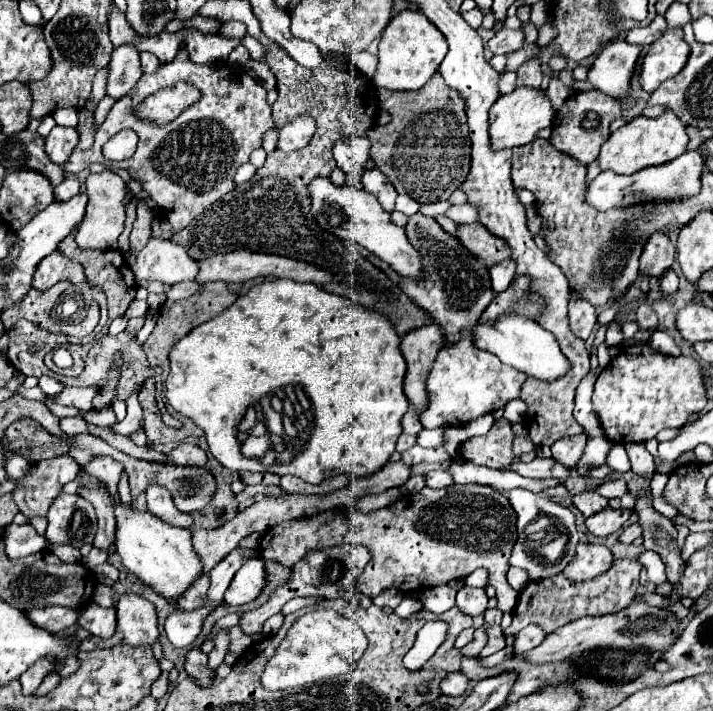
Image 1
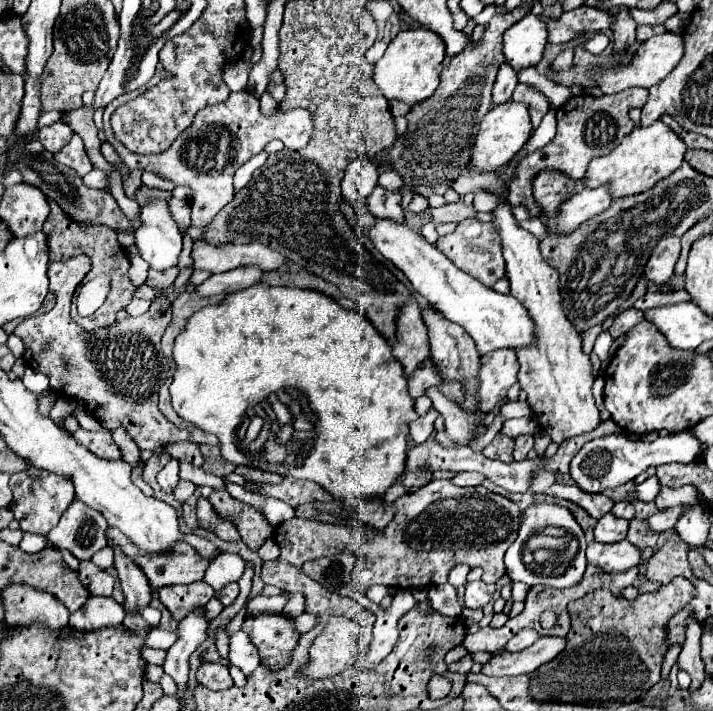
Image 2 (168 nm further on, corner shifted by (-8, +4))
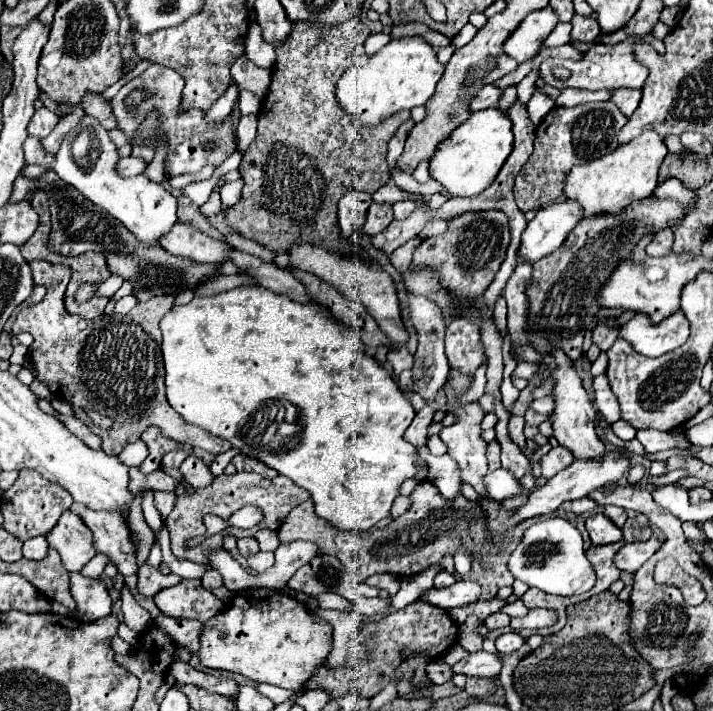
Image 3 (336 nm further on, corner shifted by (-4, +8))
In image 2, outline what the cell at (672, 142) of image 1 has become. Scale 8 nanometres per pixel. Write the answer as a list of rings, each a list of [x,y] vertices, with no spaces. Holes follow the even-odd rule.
[[[654,122],[646,128],[636,128],[630,136],[626,136],[614,152],[594,158],[586,168],[586,188],[608,186],[612,198],[624,198],[648,192],[660,180],[668,178],[674,170],[680,168],[682,156],[686,152],[686,144],[680,136],[676,136],[664,122]]]

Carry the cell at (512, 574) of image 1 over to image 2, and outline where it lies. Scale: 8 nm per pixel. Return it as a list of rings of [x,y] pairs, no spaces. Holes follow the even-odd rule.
[[[507,573],[494,584],[486,584],[486,582],[482,582],[482,580],[478,580],[478,582],[468,582],[468,584],[466,584],[466,596],[464,596],[466,606],[468,606],[468,608],[484,608],[484,604],[488,604],[488,602],[492,600],[494,590],[501,589],[503,586],[511,583],[512,580]]]

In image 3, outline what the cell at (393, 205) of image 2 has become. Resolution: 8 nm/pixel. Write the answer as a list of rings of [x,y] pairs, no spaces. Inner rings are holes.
[[[372,202],[368,208],[368,216],[366,216],[366,224],[364,224],[364,232],[368,236],[374,236],[378,232],[382,232],[390,222],[392,222],[392,204],[380,204],[380,202]]]

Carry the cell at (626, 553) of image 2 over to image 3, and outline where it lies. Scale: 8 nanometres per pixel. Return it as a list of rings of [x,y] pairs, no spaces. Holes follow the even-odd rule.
[[[652,536],[650,540],[646,542],[634,542],[634,544],[624,544],[616,556],[614,556],[614,564],[620,568],[620,570],[626,570],[626,572],[636,572],[658,548],[660,548],[662,540]]]

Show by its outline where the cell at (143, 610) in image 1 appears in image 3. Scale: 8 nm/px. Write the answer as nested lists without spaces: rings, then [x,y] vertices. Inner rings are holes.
[[[72,504],[70,508],[94,534],[94,548],[98,554],[106,554],[118,568],[122,576],[138,574],[136,566],[136,546],[130,536],[130,528],[118,512],[96,512],[82,504]]]

